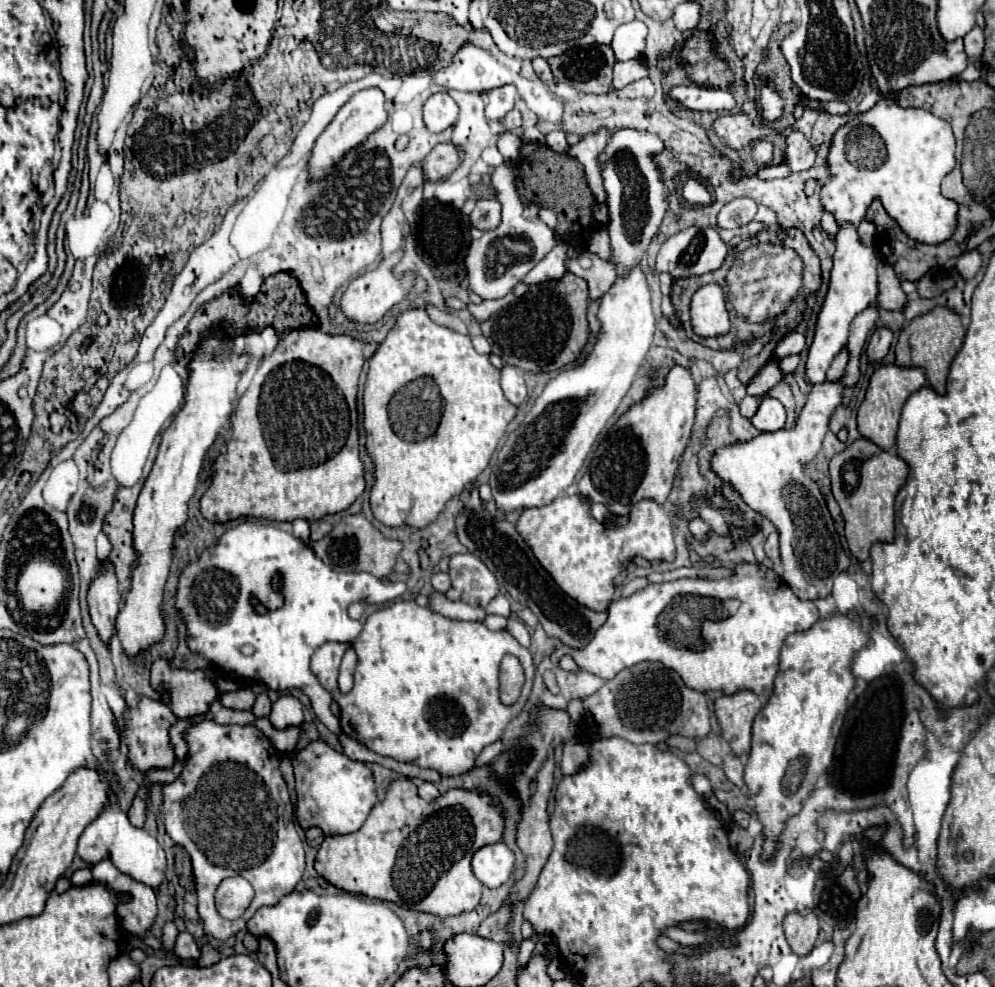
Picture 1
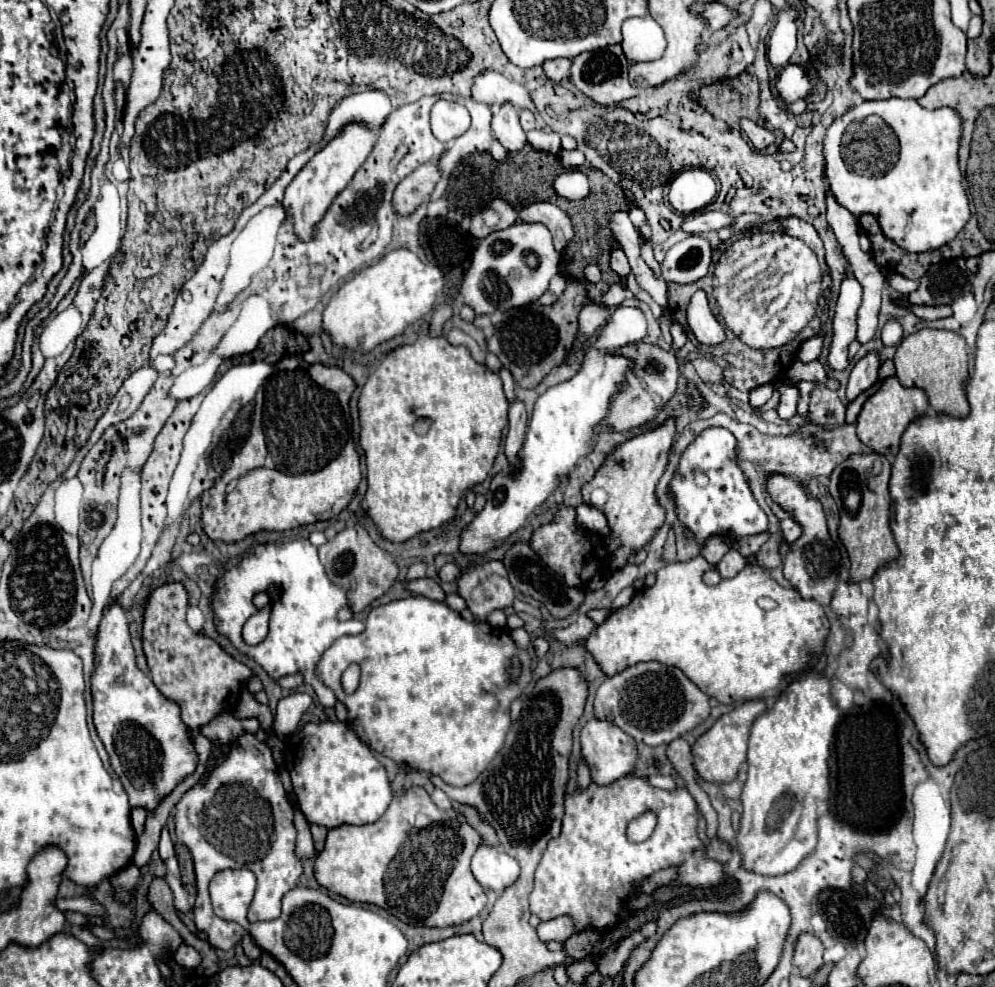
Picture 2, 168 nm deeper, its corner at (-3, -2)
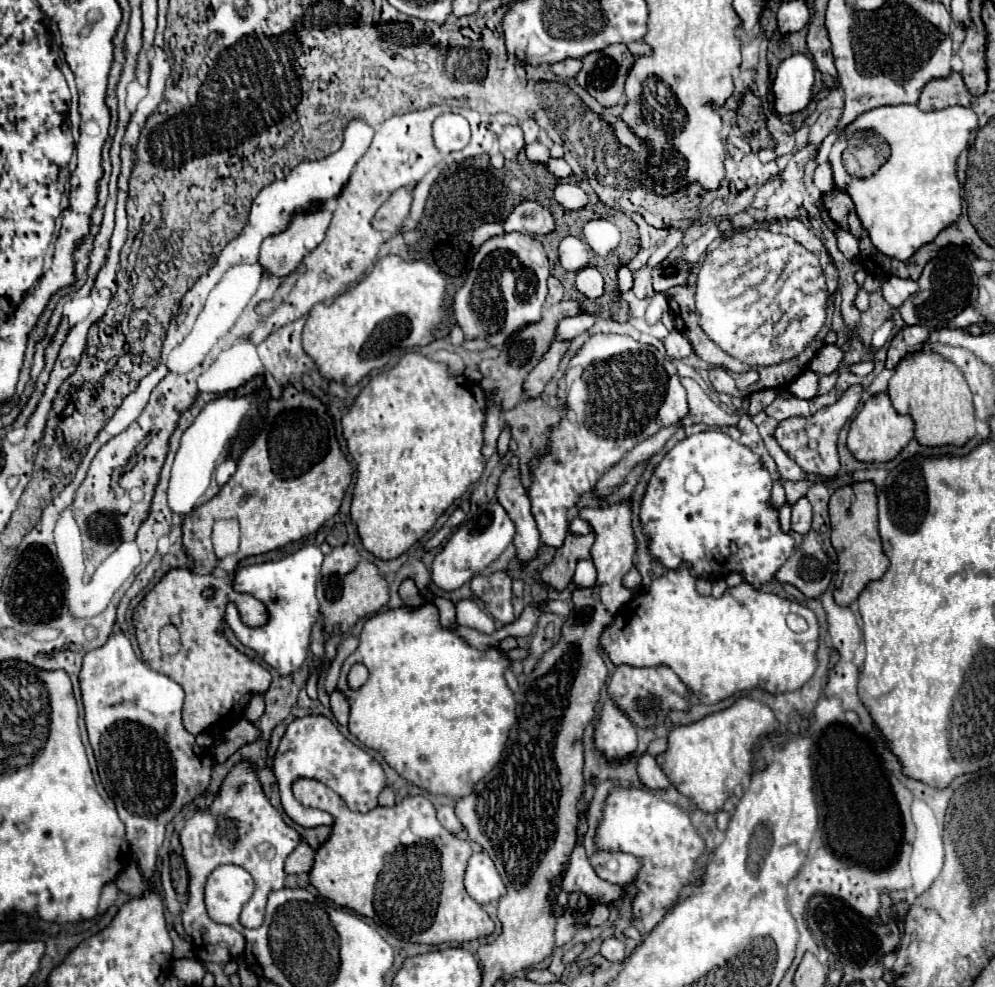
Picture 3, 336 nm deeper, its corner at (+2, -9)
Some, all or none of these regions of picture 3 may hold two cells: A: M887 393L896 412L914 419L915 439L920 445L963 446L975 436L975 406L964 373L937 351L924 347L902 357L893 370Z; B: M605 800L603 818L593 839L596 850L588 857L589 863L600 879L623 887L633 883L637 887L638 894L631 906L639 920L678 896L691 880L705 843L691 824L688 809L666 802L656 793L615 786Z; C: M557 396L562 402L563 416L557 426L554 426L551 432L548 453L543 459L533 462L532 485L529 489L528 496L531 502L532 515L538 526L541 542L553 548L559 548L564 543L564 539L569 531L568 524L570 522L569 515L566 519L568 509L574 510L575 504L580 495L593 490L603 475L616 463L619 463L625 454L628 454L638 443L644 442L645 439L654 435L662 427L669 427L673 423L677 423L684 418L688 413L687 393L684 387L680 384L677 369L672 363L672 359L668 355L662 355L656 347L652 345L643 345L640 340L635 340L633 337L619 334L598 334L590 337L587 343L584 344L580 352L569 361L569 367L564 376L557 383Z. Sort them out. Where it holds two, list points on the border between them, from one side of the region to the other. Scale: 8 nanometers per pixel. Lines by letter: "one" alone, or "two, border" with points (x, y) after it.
A: one
B: two, border (596, 848), (637, 855), (641, 859), (641, 867), (633, 882)
C: one

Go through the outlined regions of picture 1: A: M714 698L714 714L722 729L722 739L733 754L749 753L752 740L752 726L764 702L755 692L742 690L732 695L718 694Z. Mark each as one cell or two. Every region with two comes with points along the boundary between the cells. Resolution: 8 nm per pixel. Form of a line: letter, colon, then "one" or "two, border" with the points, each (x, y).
A: one

